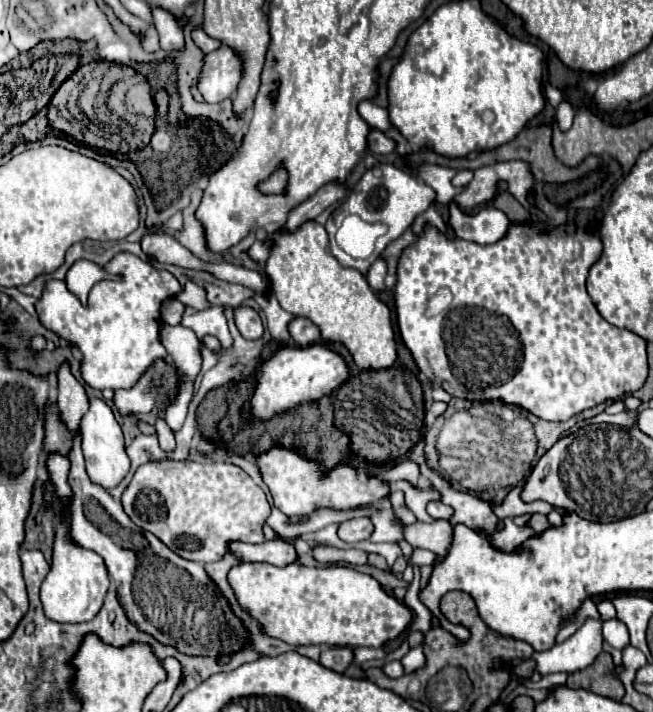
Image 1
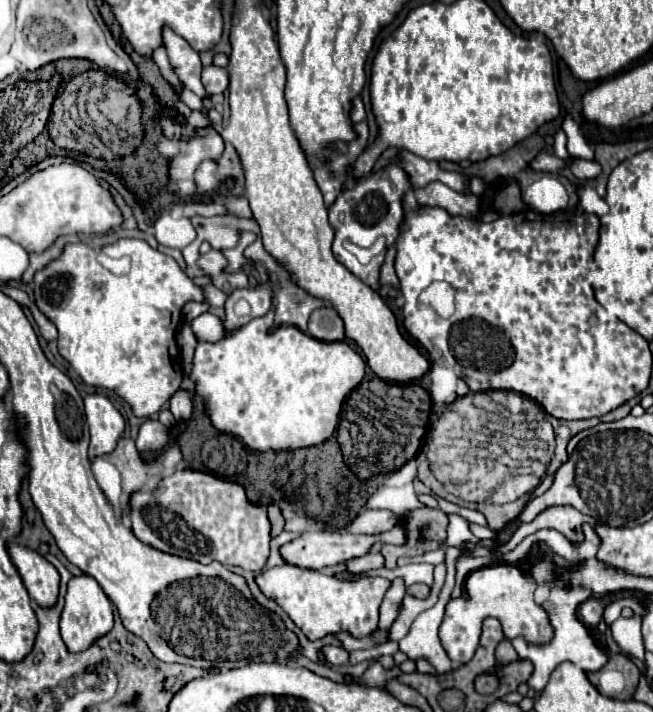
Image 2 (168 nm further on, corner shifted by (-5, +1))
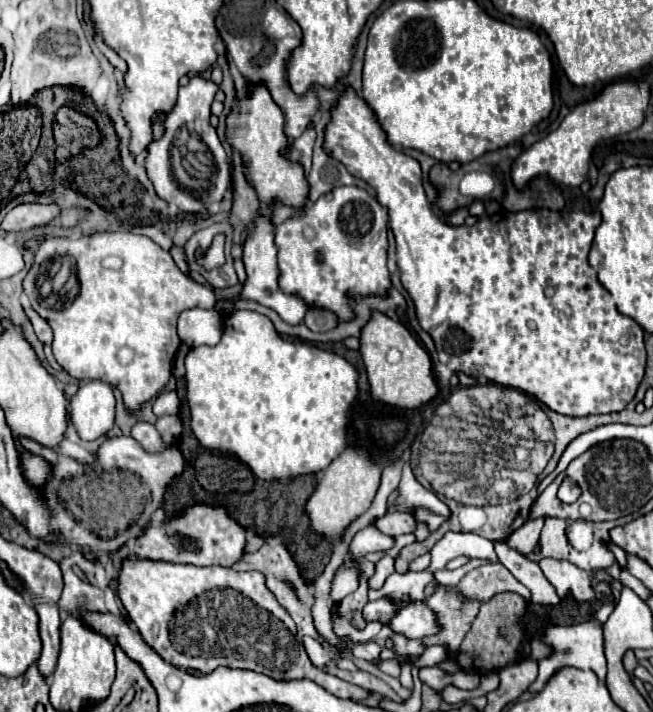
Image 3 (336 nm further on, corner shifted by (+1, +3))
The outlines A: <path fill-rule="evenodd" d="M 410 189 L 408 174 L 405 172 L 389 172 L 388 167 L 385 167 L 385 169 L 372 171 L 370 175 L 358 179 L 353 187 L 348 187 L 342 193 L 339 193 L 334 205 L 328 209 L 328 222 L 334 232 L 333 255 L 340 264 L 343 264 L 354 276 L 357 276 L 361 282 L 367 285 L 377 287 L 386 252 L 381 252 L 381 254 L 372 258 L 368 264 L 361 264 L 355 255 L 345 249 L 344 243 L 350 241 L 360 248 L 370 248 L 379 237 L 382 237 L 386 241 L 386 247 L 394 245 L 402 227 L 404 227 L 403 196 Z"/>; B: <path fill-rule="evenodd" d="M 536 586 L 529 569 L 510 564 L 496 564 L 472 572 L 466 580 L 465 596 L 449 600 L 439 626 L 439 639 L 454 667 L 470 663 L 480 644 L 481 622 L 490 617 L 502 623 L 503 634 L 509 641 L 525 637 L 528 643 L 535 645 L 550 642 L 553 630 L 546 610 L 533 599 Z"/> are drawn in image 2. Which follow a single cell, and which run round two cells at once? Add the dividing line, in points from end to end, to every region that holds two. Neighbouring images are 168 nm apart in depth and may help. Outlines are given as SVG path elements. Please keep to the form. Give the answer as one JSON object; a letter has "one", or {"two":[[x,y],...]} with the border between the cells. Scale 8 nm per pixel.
{"A":"one","B":"one"}

